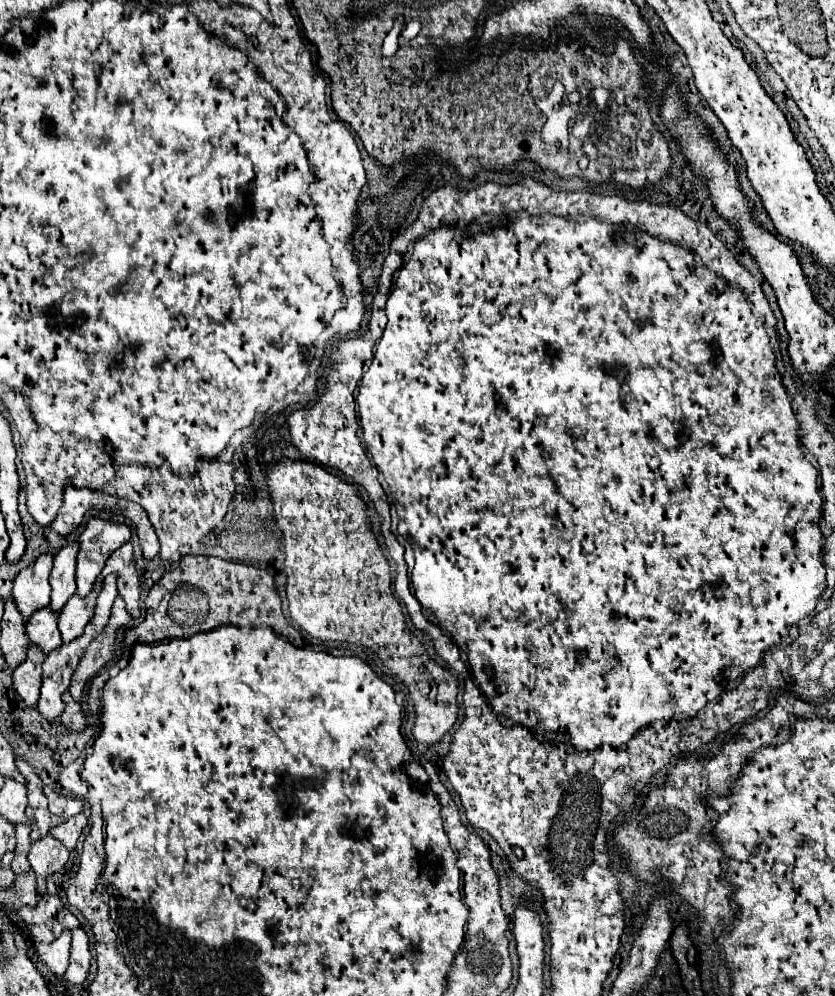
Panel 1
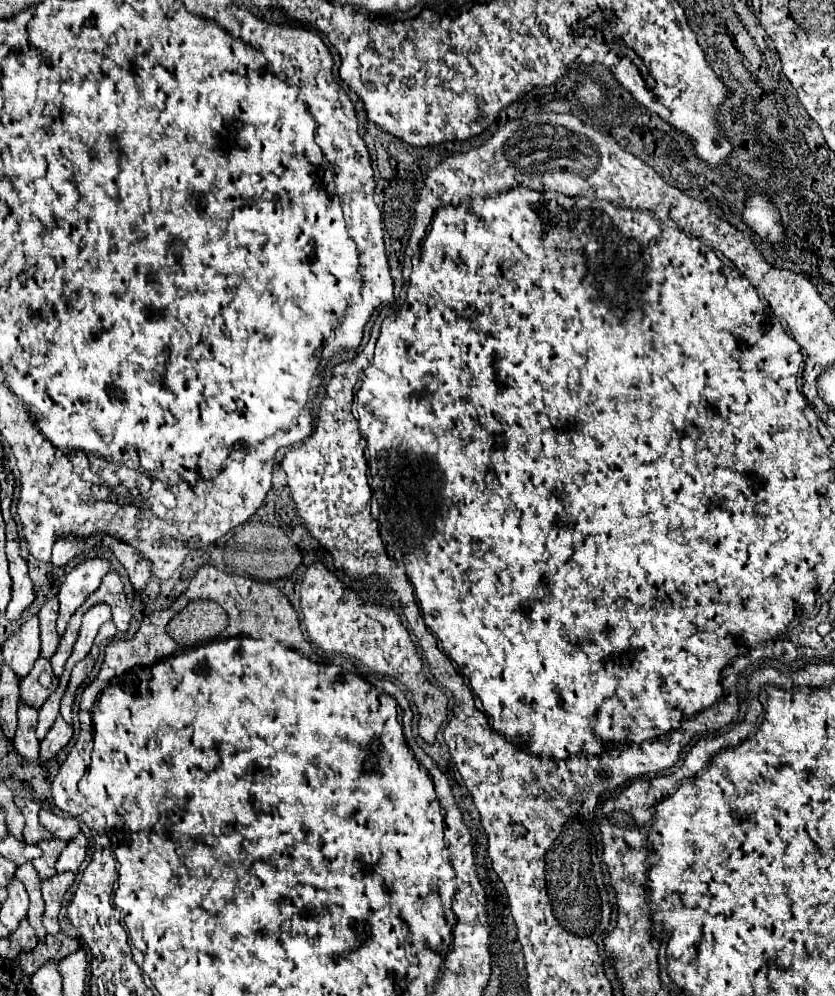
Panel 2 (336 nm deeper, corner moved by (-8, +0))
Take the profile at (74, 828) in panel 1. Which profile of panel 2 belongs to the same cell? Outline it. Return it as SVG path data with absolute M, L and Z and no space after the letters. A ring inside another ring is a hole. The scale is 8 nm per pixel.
M78 834L74 840L68 842L68 846L64 848L64 852L60 854L58 862L56 862L56 872L72 872L76 874L80 864L84 862L86 858L86 846L88 846L88 840L84 834Z

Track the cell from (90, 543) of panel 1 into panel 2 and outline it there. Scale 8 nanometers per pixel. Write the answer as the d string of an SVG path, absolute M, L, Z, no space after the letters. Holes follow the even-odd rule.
M92 558L78 564L64 580L58 600L60 600L60 612L58 612L58 636L64 634L66 624L70 622L72 614L84 604L84 600L98 590L102 578L108 574L110 564L104 558Z

